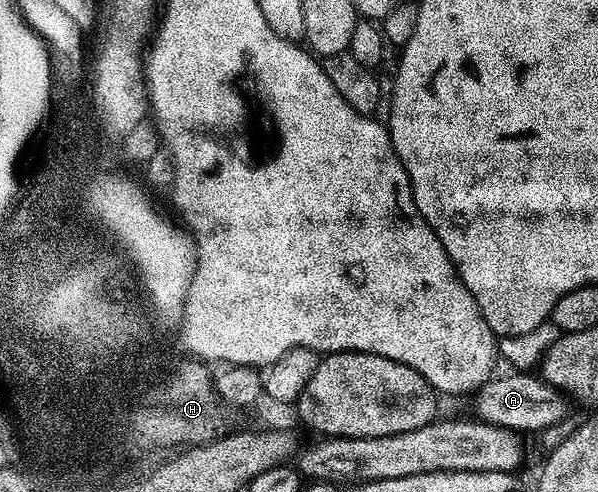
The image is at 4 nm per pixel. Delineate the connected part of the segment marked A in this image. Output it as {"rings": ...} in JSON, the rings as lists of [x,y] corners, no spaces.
{"rings":[[[497,374],[488,382],[483,383],[479,391],[475,392],[475,418],[479,419],[481,423],[509,427],[512,431],[521,433],[544,431],[547,427],[554,426],[564,415],[565,396],[555,391],[550,384],[544,382],[543,378],[537,377],[535,374],[511,374]]]}

